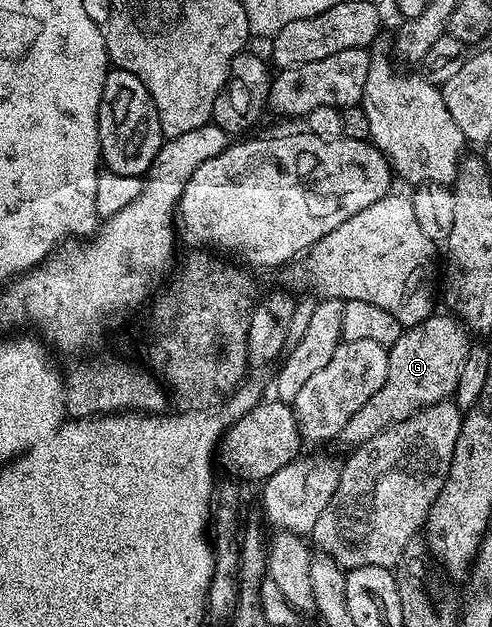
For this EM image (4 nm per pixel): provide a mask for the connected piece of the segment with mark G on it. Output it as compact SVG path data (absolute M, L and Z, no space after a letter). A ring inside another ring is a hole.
M435 312L420 324L405 327L388 348L388 376L384 384L380 384L380 392L348 420L340 435L341 441L346 441L350 448L357 448L389 426L420 413L424 407L447 401L458 387L460 368L464 368L466 337L462 323L446 312Z

